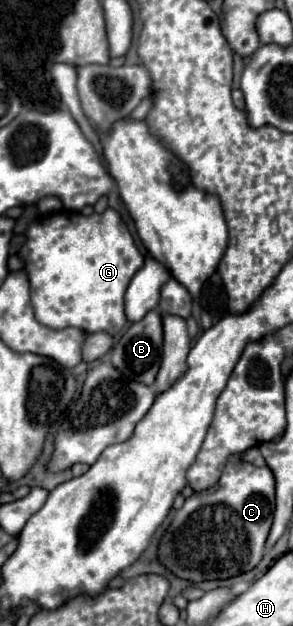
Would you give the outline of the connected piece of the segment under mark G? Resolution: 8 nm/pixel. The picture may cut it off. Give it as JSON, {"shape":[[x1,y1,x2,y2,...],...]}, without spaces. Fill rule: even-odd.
{"shape":[[106,209,102,215,92,213,90,217,82,213,52,213,40,217,26,231,26,243,20,249,20,255,26,261,26,273,30,279,30,297,36,319,52,329,78,327,86,333,108,331,118,335,126,323,124,311,124,295,134,277,134,273,144,265,144,255,136,249,134,239,124,225,122,217,114,209]]}

